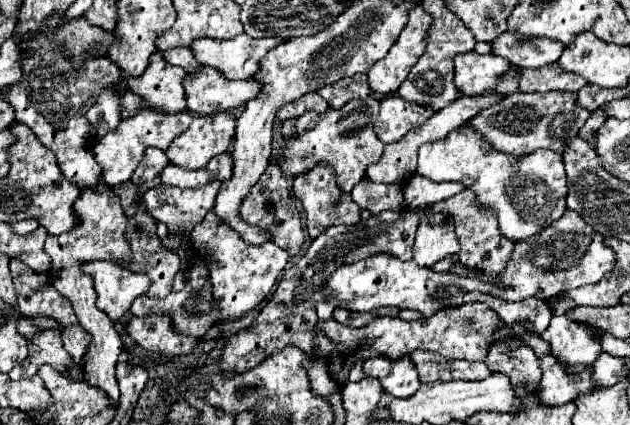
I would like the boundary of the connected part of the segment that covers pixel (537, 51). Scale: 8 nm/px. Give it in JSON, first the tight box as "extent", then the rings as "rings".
{"extent":[492,32,564,68],"rings":[[[504,32],[496,42],[492,42],[492,54],[508,58],[514,66],[524,68],[542,68],[546,64],[554,64],[564,46],[560,42],[552,42],[548,38],[534,38],[530,42],[520,42],[516,34]]]}

